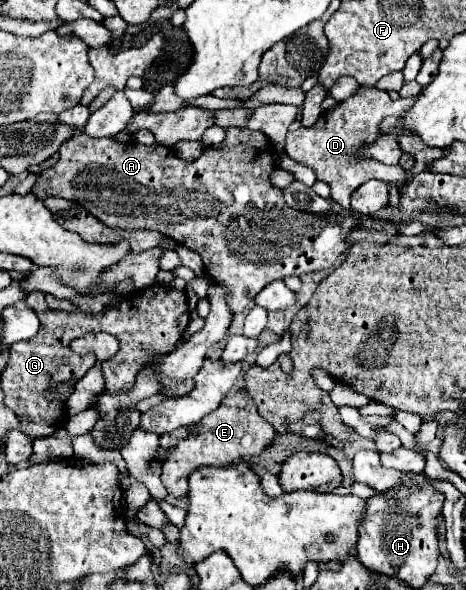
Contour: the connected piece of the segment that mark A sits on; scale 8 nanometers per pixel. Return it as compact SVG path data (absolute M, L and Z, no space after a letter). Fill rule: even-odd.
M226 128L224 142L206 146L200 158L192 162L180 158L174 150L160 144L118 144L112 138L92 138L82 132L60 146L60 160L52 168L40 172L40 182L32 194L36 194L40 200L48 196L76 200L108 228L156 230L198 252L202 256L206 276L226 288L230 312L240 314L270 282L330 268L334 260L346 252L348 232L354 226L354 220L350 218L352 212L344 210L340 204L336 204L336 220L332 218L332 228L322 220L316 220L316 216L286 214L284 194L270 182L274 168L276 150L268 136L248 128Z

